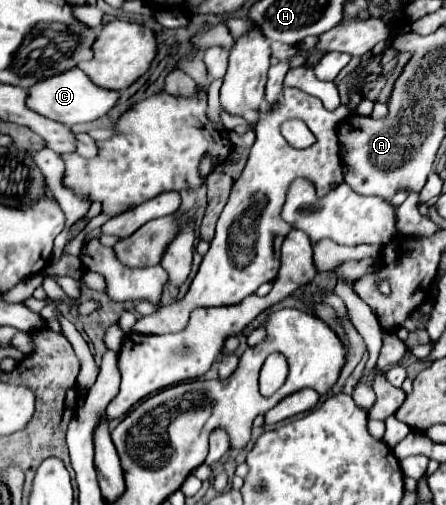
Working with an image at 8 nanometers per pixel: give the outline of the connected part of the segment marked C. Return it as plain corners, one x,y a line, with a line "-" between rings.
72,67
70,71
64,71
62,75
54,75
50,79
44,79
42,83
36,83
34,87
30,87
28,97
26,97
26,107
30,107
30,111
34,111
38,115
56,119
58,123
76,125
76,123
88,123
88,121
94,121
94,119
106,115
114,107
116,99
118,99
116,91
96,87
94,83
90,83
90,79
78,67

